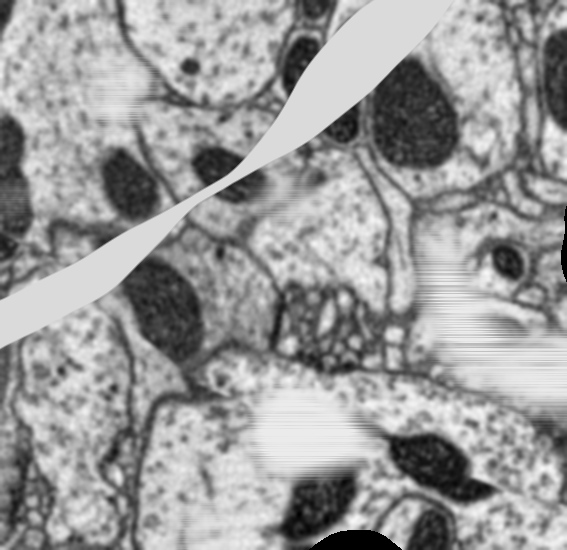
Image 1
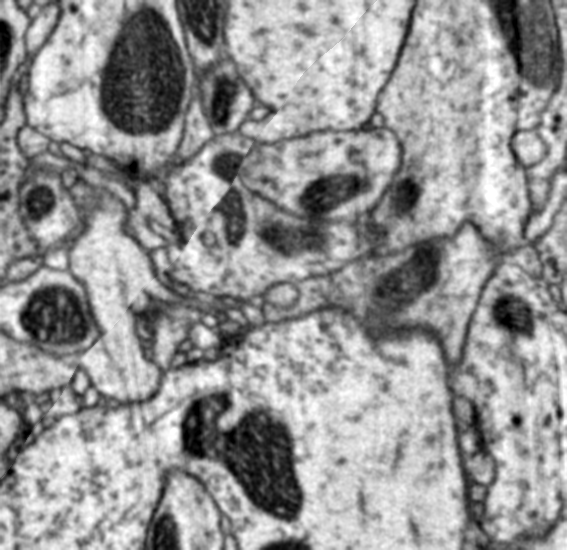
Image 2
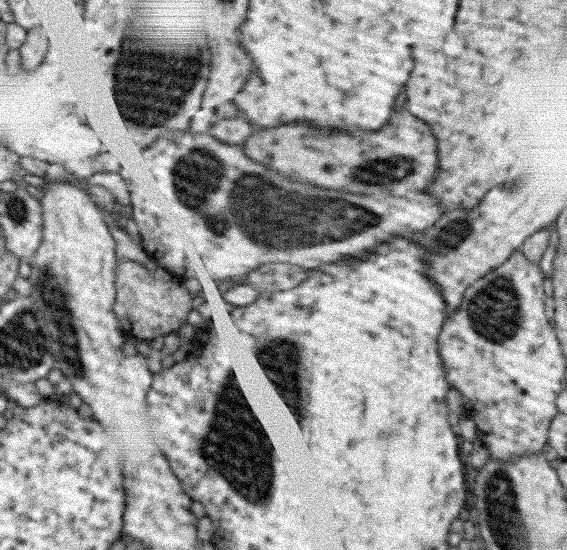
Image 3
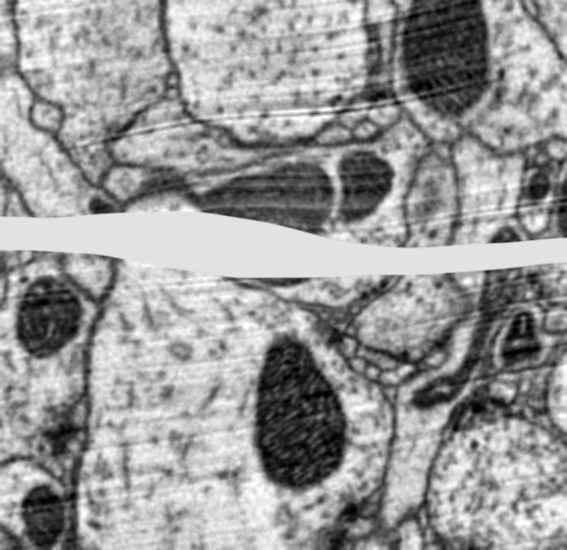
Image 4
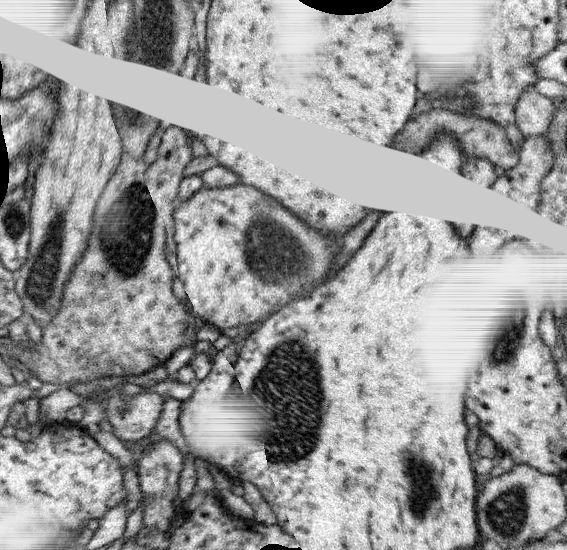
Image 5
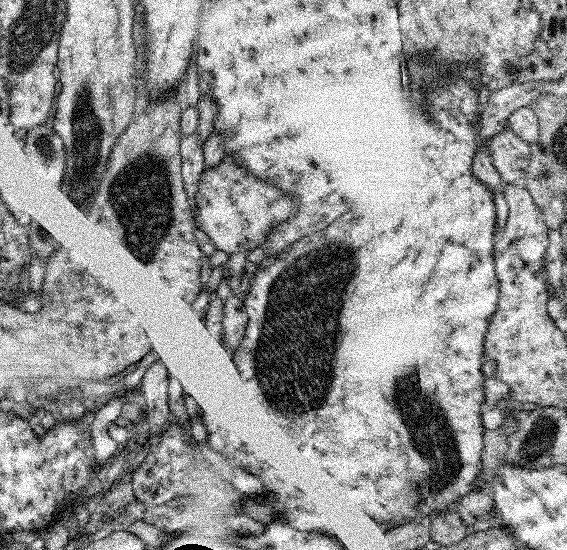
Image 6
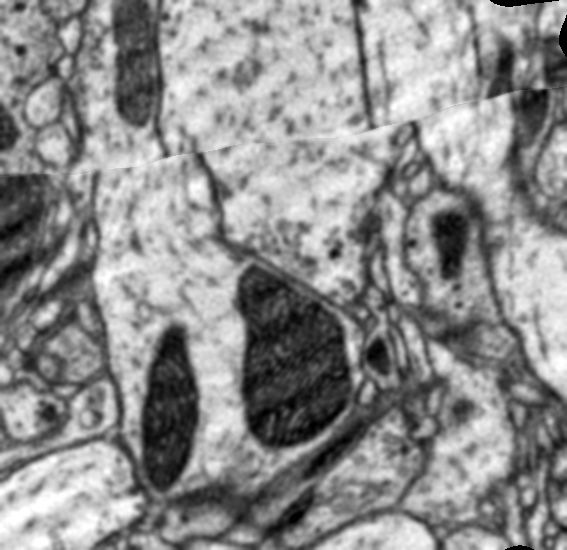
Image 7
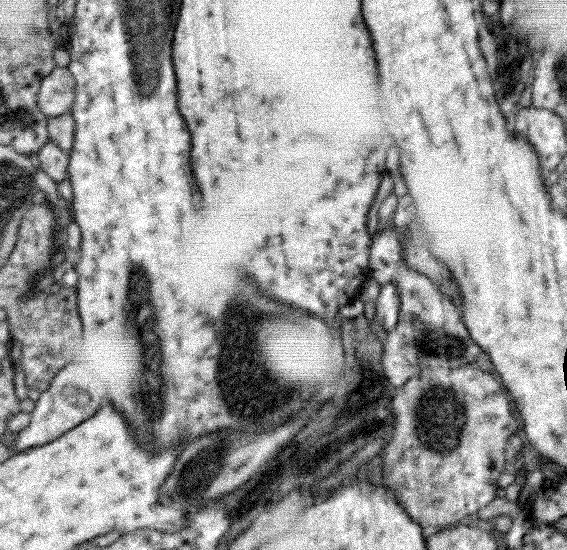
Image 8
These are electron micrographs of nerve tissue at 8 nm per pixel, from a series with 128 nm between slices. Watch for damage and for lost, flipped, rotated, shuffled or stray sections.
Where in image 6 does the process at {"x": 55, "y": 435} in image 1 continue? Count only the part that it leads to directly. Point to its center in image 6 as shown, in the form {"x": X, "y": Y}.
{"x": 534, "y": 361}

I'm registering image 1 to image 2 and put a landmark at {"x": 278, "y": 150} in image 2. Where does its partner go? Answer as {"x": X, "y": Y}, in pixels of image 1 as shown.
{"x": 247, "y": 116}

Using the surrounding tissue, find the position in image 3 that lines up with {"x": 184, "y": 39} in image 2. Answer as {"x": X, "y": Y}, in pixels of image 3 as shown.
{"x": 213, "y": 23}

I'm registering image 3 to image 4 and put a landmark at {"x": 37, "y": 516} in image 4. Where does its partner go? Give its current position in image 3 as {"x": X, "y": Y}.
{"x": 503, "y": 482}

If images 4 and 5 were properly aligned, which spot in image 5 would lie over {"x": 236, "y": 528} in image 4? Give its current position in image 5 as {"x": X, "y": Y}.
{"x": 327, "y": 508}

